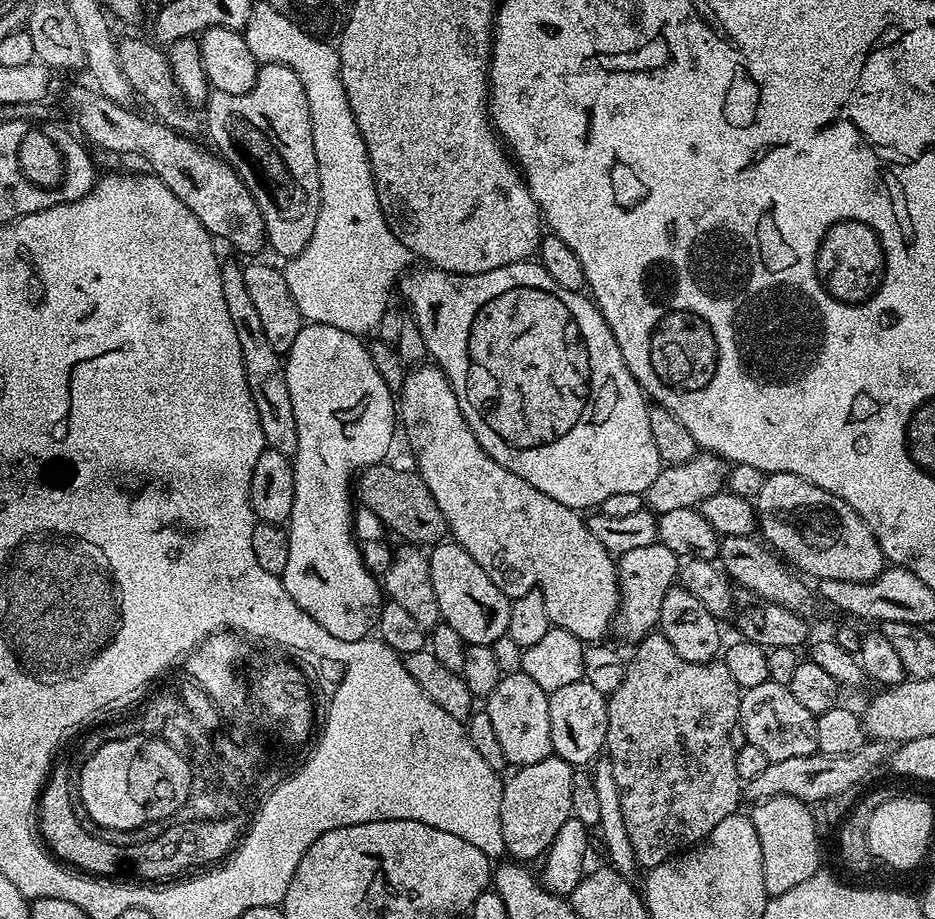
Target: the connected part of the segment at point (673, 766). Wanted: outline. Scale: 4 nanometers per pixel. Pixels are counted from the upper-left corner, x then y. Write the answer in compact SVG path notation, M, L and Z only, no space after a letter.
M659 631L649 632L643 640L635 645L635 648L636 657L627 661L622 686L618 686L618 690L614 690L608 697L608 721L606 722L604 747L606 759L614 766L614 782L618 782L618 794L622 802L622 818L626 818L626 834L630 834L636 863L641 869L647 870L658 866L663 860L669 860L672 856L699 844L701 840L705 840L710 834L710 830L714 830L714 826L718 826L718 822L722 822L722 818L737 815L739 808L736 807L740 804L740 796L742 800L742 782L738 778L738 766L734 766L737 749L730 746L730 730L734 730L734 726L740 719L739 706L742 689L738 686L738 682L734 682L730 670L726 670L723 659L717 658L705 664L686 662L686 658L678 658L674 646L670 646L668 639L660 635Z

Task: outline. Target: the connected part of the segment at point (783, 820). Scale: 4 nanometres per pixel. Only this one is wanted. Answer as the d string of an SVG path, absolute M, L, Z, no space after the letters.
M775 796L761 800L751 809L754 830L758 830L758 843L762 845L762 882L769 897L786 894L821 871L820 840L816 837L813 809L793 796Z

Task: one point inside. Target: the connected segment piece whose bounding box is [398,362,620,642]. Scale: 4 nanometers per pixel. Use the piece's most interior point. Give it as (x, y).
(526, 542)

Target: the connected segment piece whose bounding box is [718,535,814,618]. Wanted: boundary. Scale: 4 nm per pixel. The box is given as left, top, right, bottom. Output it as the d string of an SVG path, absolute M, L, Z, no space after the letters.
M755 535L751 536L726 536L720 542L720 554L718 557L719 567L735 585L741 584L751 595L757 600L765 600L766 602L774 602L778 606L782 606L791 612L797 612L799 616L805 618L811 617L812 612L812 596L814 600L814 592L808 589L809 581L801 578L799 575L794 576L788 569L780 565L781 559L773 552L771 547L765 546Z

